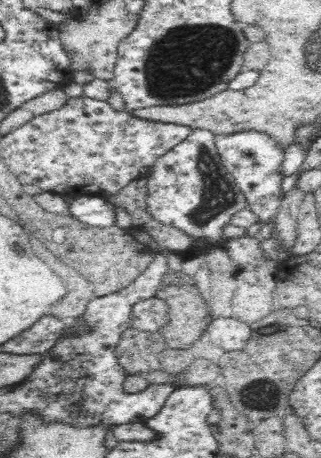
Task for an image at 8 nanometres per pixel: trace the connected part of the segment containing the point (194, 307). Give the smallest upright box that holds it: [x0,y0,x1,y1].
[156,284,209,348]

